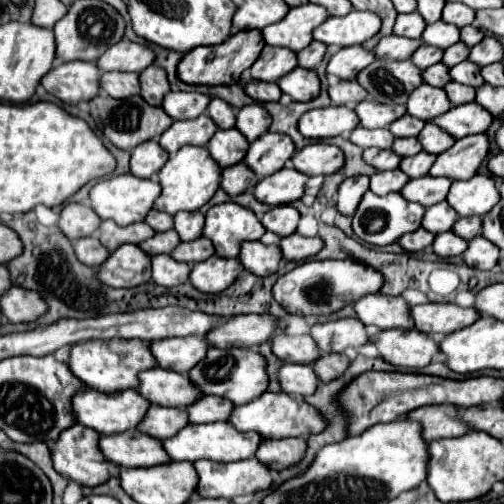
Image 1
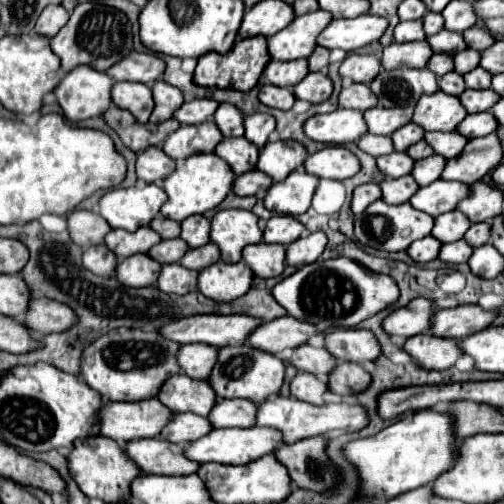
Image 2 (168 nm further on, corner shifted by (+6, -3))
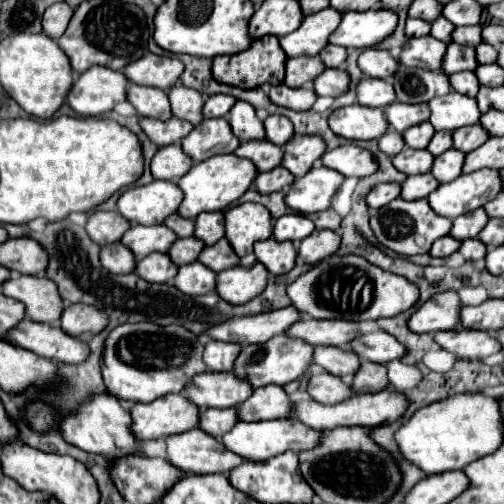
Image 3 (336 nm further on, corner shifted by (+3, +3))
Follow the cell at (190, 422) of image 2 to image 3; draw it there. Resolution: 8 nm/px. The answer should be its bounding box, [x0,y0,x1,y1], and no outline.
[198,408,240,438]

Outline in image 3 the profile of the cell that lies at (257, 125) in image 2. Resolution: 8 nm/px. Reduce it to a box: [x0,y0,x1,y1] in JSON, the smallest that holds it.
[264,116,294,146]

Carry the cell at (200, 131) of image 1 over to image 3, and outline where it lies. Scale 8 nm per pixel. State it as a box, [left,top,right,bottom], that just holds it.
[182,118,240,162]

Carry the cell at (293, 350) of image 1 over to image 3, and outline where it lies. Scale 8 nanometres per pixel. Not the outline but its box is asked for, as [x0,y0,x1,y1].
[314,346,360,378]

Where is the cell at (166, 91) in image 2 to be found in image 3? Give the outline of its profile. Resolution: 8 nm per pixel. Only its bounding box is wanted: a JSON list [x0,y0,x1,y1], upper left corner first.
[168,84,204,126]

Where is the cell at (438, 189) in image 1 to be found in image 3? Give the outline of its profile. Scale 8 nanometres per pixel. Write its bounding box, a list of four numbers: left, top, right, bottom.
[428,168,502,220]

